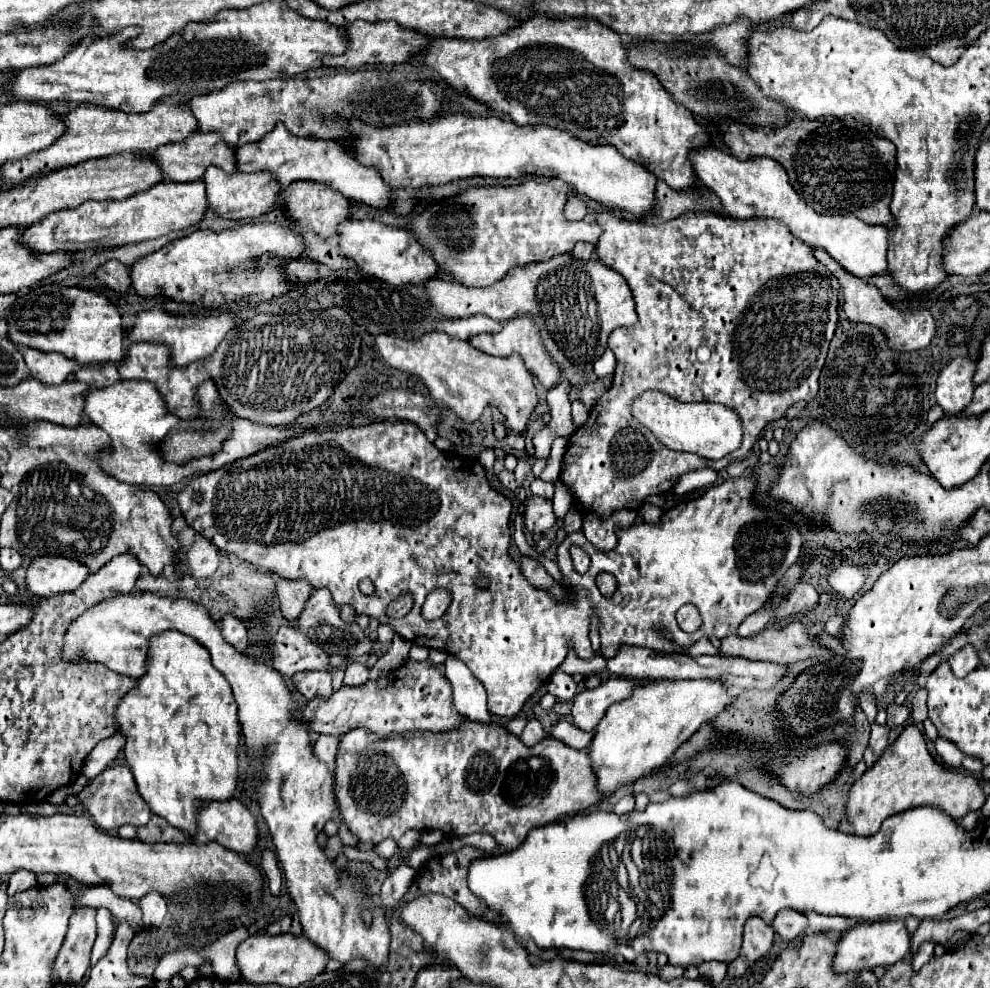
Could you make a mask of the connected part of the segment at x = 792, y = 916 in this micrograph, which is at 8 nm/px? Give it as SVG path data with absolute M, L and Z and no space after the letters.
M781 910L771 926L783 940L795 940L807 930L807 918L797 910Z

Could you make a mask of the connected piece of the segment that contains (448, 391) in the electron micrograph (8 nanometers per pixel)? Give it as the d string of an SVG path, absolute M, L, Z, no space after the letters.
M445 332L425 334L421 340L413 342L381 334L377 336L377 352L393 368L419 376L429 388L433 400L449 406L465 422L479 420L483 408L491 404L503 412L509 430L523 434L535 406L539 404L533 376L521 362L519 354L511 354L507 358L489 356L469 346L467 340L459 340Z

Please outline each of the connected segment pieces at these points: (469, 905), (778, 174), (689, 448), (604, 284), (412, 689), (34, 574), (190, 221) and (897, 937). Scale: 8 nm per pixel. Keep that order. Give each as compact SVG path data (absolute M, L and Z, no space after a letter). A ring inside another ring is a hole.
M465 846L457 852L449 852L449 854L443 854L443 856L433 856L429 858L415 874L415 882L411 882L407 894L403 896L403 902L409 902L409 898L417 898L421 894L443 894L443 896L449 896L451 900L455 900L457 904L465 906L465 910L469 910L469 914L477 914L477 918L483 918L487 914L487 906L485 902L481 902L481 898L473 896L469 886L467 886L467 870L469 870L469 862L477 860L477 858L485 858L489 856L485 850L479 850L479 848L473 848L473 846Z
M701 148L701 150L695 150L689 156L689 160L693 162L695 174L701 178L701 182L721 198L721 204L723 204L723 208L727 210L727 214L731 218L739 218L739 220L775 218L775 220L781 220L781 222L785 222L791 228L793 236L803 240L813 250L815 248L825 250L835 262L839 262L853 276L869 278L873 274L885 274L887 272L887 238L889 238L889 228L865 224L863 220L859 220L855 216L821 216L821 214L817 214L811 206L807 206L801 200L801 196L789 184L789 178L785 174L785 170L777 162L773 162L771 158L737 160L735 156L731 156L731 154L727 154L727 152L719 150L719 148Z
M645 392L633 402L633 416L671 450L693 452L701 458L721 460L741 446L741 420L723 404L681 402L665 392Z
M571 254L553 256L543 264L517 266L507 276L487 288L467 288L451 280L433 278L425 284L427 296L437 312L453 318L467 318L487 314L503 322L515 316L541 316L553 334L555 342L563 348L575 366L593 364L607 348L607 336L619 326L637 322L633 292L625 278L599 260L577 260ZM591 294L597 310L591 312Z
M407 660L395 672L383 674L375 680L367 680L361 686L341 686L331 698L315 698L315 700L307 702L307 706L303 708L303 720L317 734L341 736L357 726L365 726L369 732L385 738L389 734L405 734L411 730L429 730L429 732L455 730L457 726L461 726L465 716L461 716L455 710L455 706L451 702L451 686L449 686L447 678L435 668L435 664L431 664L429 660L425 660L425 662Z
M39 556L27 568L25 584L31 590L31 594L51 598L61 592L77 590L87 576L89 570L71 558Z
M163 182L147 192L137 192L125 200L83 202L73 210L59 210L29 226L21 238L35 252L57 250L87 250L87 248L117 248L143 240L153 240L163 234L183 230L201 222L209 204L205 198L205 182Z
M885 920L885 922L859 922L853 930L843 934L837 946L833 968L837 972L851 970L873 970L875 966L891 966L893 962L903 960L911 950L911 934L903 920Z

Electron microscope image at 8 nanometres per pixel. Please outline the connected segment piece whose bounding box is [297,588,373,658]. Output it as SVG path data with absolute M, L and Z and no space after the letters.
M325 588L313 590L313 594L307 600L307 606L303 610L303 614L297 620L297 628L301 632L305 632L315 644L319 644L327 654L339 654L339 656L347 656L347 658L355 658L355 656L363 656L369 654L373 642L369 642L369 636L365 636L365 632L359 628L357 622L345 624L339 616L339 606L333 602L331 592Z

